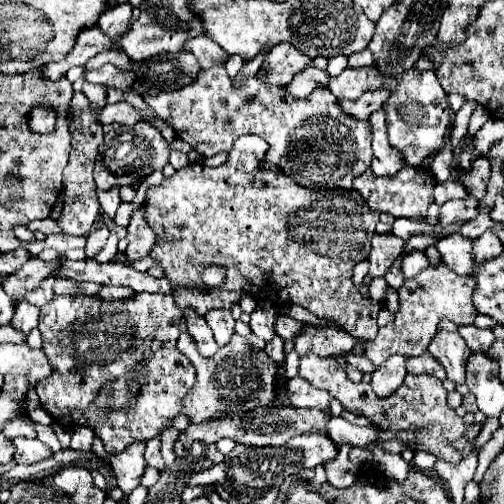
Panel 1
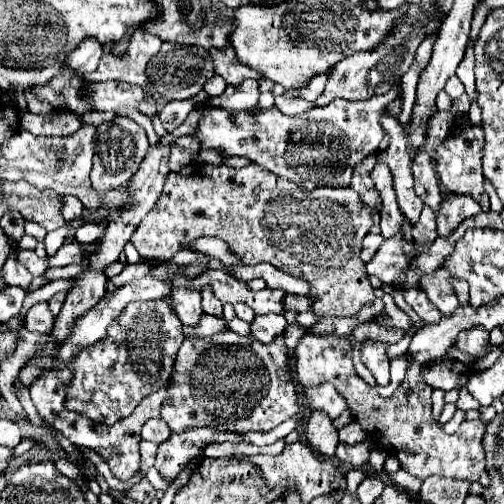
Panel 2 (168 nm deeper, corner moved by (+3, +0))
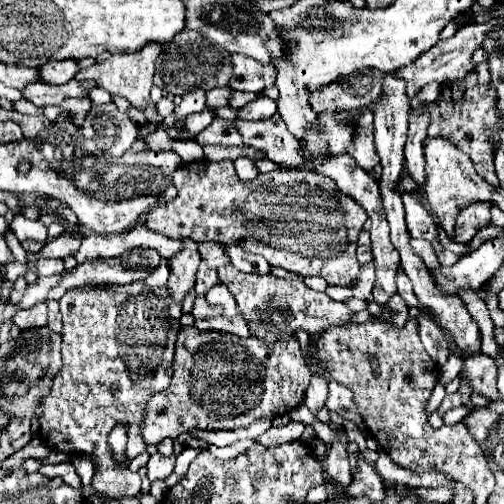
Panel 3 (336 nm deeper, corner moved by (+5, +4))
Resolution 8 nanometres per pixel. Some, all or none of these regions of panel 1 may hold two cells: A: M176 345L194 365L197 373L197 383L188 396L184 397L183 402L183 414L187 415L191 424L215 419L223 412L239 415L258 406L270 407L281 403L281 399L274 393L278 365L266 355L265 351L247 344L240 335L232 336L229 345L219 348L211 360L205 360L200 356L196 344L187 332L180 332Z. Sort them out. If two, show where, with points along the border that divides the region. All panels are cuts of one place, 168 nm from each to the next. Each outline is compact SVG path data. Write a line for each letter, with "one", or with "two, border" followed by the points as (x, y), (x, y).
A: one

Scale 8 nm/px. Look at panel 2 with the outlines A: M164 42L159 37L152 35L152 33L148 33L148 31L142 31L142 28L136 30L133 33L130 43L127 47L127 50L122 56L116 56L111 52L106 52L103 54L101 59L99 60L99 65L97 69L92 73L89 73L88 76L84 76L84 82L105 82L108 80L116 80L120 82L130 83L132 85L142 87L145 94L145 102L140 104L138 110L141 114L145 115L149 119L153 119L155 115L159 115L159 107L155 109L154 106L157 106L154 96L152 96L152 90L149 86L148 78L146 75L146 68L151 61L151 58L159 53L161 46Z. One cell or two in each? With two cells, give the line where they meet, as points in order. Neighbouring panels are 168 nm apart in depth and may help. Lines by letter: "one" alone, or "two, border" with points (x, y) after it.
A: one

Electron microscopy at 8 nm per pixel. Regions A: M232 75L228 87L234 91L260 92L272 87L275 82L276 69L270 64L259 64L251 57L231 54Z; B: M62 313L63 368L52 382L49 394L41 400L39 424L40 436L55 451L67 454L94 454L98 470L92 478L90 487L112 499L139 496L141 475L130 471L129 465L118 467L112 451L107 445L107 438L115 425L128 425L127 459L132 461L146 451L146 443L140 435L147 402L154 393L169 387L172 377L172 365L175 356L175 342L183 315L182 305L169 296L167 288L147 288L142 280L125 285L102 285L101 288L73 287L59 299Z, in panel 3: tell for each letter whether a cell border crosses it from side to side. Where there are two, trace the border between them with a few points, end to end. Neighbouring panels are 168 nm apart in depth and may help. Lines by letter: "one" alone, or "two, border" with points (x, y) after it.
A: one
B: one

